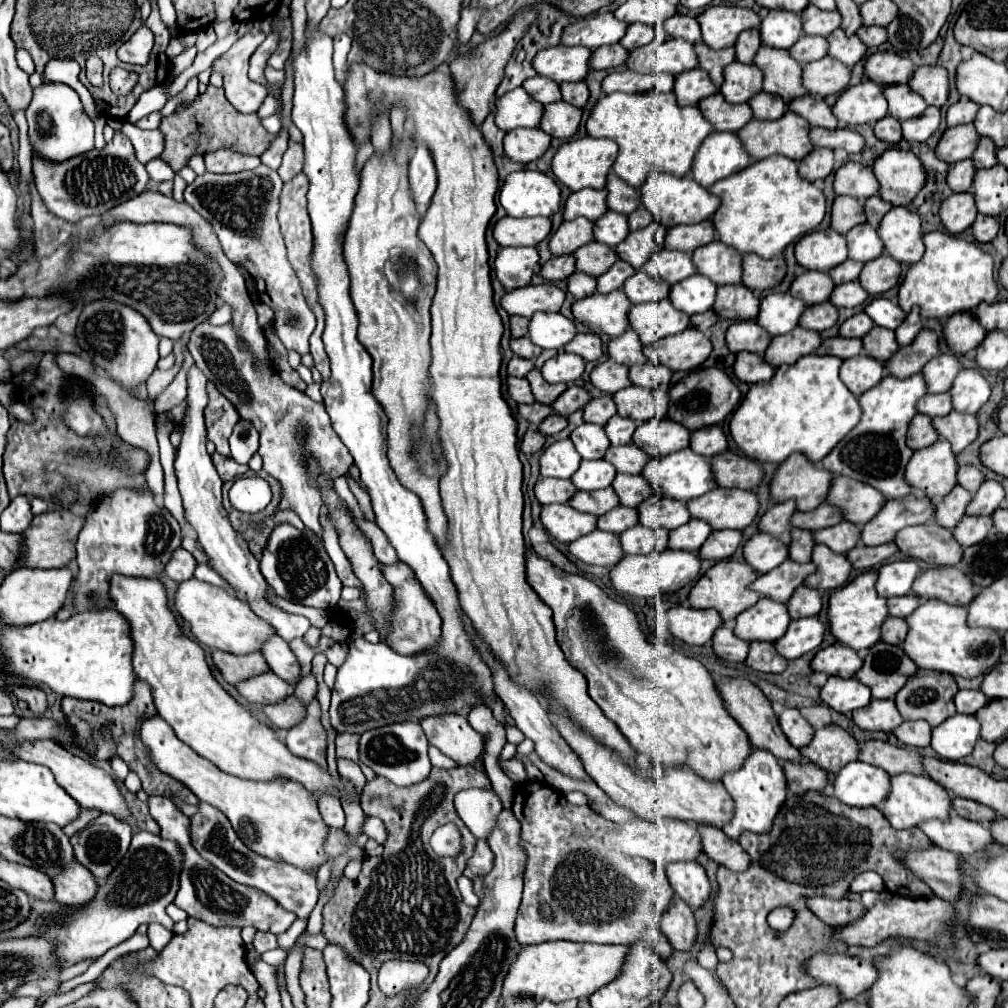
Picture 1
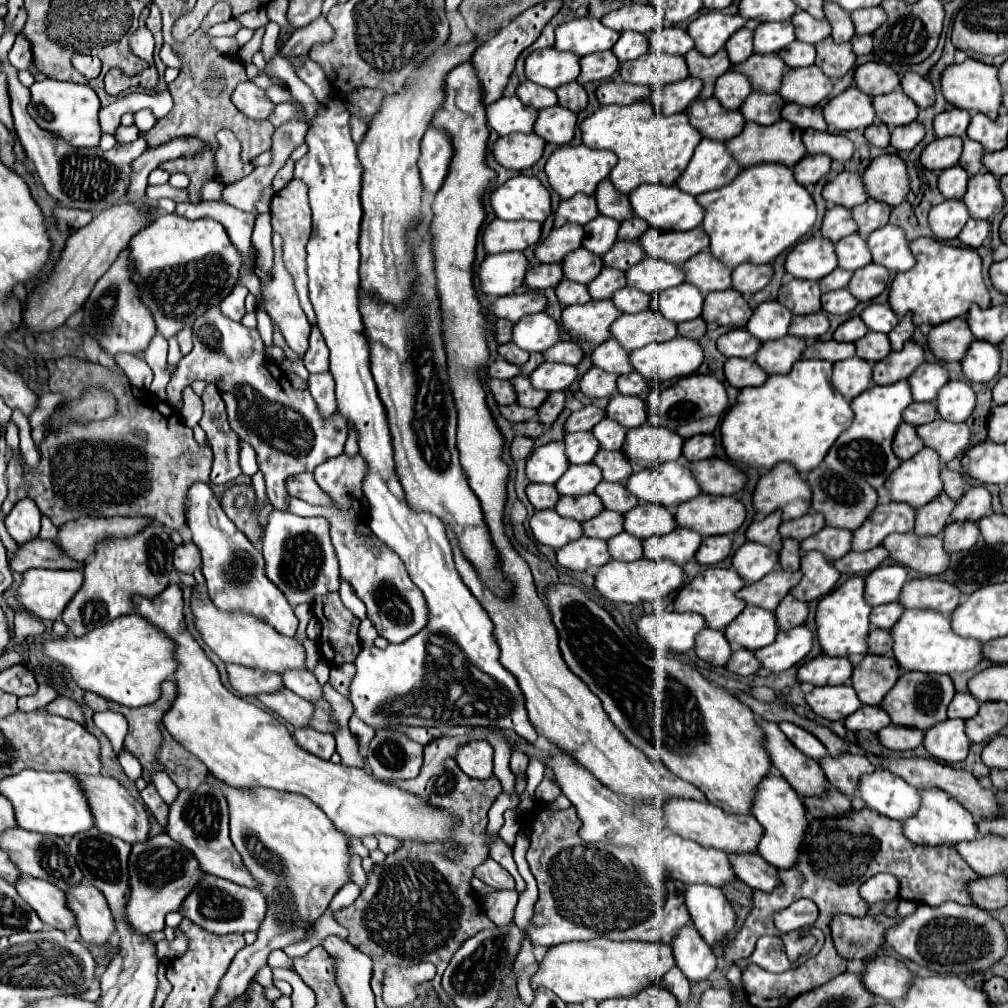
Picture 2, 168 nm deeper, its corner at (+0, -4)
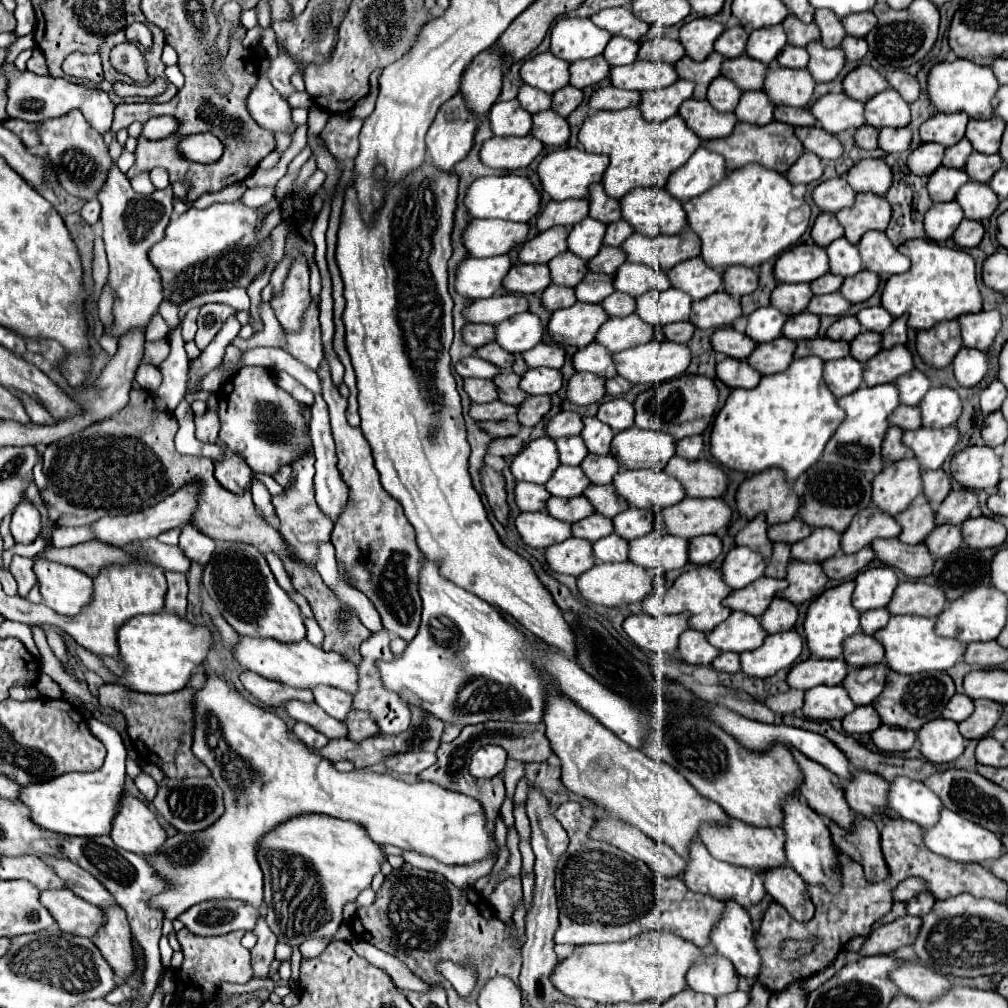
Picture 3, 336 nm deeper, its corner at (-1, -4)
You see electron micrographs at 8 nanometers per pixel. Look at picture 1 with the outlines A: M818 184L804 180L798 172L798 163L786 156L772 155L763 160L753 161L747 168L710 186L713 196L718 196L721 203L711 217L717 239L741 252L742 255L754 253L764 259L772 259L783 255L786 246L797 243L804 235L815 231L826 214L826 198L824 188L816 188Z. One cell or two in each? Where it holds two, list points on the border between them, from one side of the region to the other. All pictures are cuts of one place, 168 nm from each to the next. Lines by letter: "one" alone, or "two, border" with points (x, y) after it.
A: one

